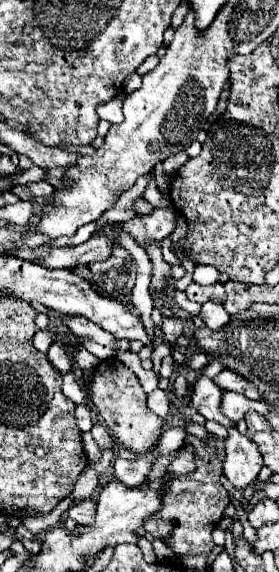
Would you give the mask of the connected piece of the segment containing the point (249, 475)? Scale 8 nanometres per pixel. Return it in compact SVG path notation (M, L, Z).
M229 427L229 435L225 439L225 461L223 473L237 487L245 489L249 483L257 479L257 473L263 467L263 459L259 457L257 445L241 435L237 427Z

